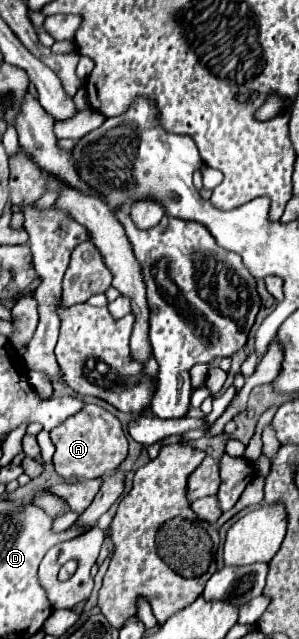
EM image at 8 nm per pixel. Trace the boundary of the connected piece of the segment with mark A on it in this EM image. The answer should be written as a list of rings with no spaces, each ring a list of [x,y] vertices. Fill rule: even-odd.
[[[85,404],[77,414],[69,416],[49,434],[55,444],[53,456],[55,472],[67,480],[69,478],[91,480],[113,474],[119,468],[119,464],[127,458],[127,438],[123,434],[121,422],[111,412],[97,404]]]

